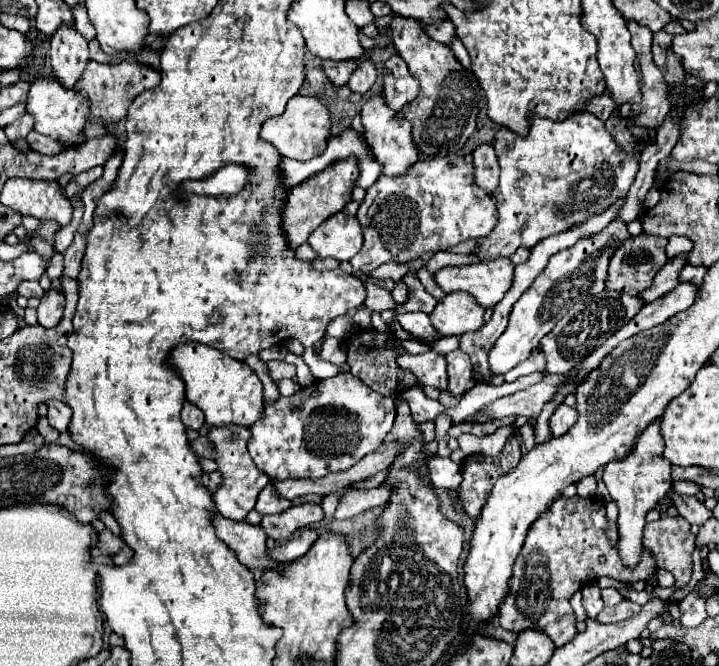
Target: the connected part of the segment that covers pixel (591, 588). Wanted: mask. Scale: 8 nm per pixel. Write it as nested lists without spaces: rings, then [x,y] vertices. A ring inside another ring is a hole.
[[[594,582],[594,584],[588,584],[584,586],[582,590],[582,606],[588,614],[588,618],[596,618],[598,612],[602,610],[602,598],[600,598],[600,586]]]

